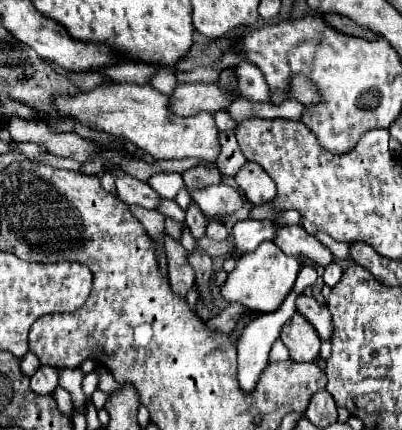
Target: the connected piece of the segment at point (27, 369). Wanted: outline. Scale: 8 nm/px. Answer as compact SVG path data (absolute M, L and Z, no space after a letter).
M28 352L28 354L24 354L24 358L22 358L22 364L20 364L20 370L22 370L22 374L24 376L34 376L34 372L36 372L36 366L40 366L40 362L38 362L38 358L32 354L32 352Z

